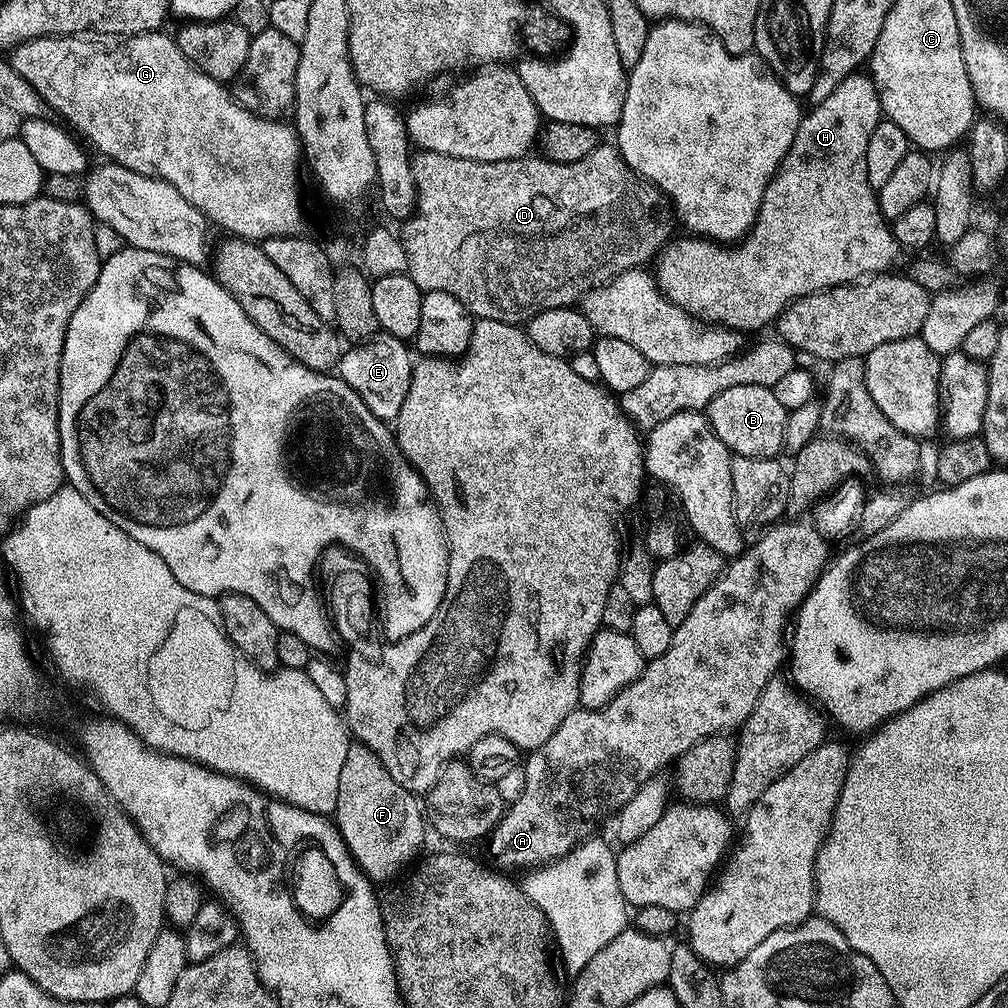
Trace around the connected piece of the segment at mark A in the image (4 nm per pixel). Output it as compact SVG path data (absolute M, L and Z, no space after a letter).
M804 518L788 519L777 522L771 528L759 533L753 539L756 541L753 544L751 541L744 551L725 567L724 571L720 573L720 577L710 586L710 590L706 590L706 594L702 594L702 598L698 598L698 602L694 602L694 610L690 610L690 614L686 614L686 622L673 627L670 650L666 654L647 661L644 672L640 677L626 685L606 706L601 708L577 707L575 712L566 714L562 726L558 726L558 730L554 730L554 734L550 734L550 738L546 738L546 742L542 747L527 753L522 764L522 772L524 768L524 785L520 788L520 797L513 804L511 801L507 805L504 816L496 823L496 827L492 829L486 840L488 852L492 855L493 862L497 864L495 865L497 869L528 868L524 870L537 870L547 864L555 864L563 860L573 848L597 835L596 824L602 823L607 816L608 819L615 817L620 808L626 806L626 802L630 802L630 798L634 798L634 794L638 794L638 790L645 782L657 779L661 775L660 771L667 764L668 767L675 765L676 761L680 759L680 755L683 752L689 752L699 740L704 740L708 736L731 733L731 728L732 731L739 729L745 718L754 710L762 690L779 673L776 671L779 670L780 663L783 660L785 663L786 629L789 627L790 617L800 607L801 601L808 596L809 590L816 584L817 577L824 571L830 560L830 555L828 556L829 541L819 534L812 522L807 519L804 521Z

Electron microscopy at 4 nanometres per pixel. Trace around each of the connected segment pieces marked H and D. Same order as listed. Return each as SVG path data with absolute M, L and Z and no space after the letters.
M860 70L853 72L850 78L846 78L846 82L842 82L842 86L838 86L838 90L834 90L834 94L830 94L830 98L826 98L826 102L809 107L801 115L798 134L794 134L794 142L790 146L786 158L780 163L780 171L770 182L770 186L766 186L766 194L762 198L762 206L758 210L756 221L753 222L752 228L742 242L737 243L735 246L725 246L723 243L711 242L706 238L673 239L659 253L658 259L655 261L655 264L657 264L656 268L654 267L654 275L664 295L670 297L674 303L687 309L688 312L705 322L722 324L725 328L734 328L741 334L747 334L747 332L754 331L755 328L766 327L768 323L769 327L779 317L780 313L795 300L801 300L815 292L825 292L827 288L837 288L843 284L851 284L861 278L871 278L877 274L888 274L895 269L892 267L899 262L902 249L898 241L892 238L889 225L880 212L880 201L877 193L866 178L866 142L870 142L870 134L874 134L874 126L878 126L878 122L882 118L880 94L871 75L864 73L863 76L862 73L863 71Z
M597 143L596 148L590 150L590 154L586 154L586 158L578 158L578 162L569 164L555 164L552 160L543 159L536 154L502 162L470 162L462 158L450 158L446 154L420 152L417 160L414 162L412 160L410 164L414 182L417 184L416 210L414 215L402 224L404 228L402 239L408 259L406 274L423 293L454 294L454 298L458 298L458 302L462 302L462 306L466 306L466 310L471 312L476 320L497 320L520 326L530 318L534 318L534 314L547 308L573 307L577 302L583 301L589 292L611 284L613 278L626 270L644 268L647 260L651 261L669 243L673 235L671 234L672 224L674 225L672 206L668 197L659 188L645 187L636 173L625 166L624 159L620 156L620 149L611 143L608 144Z

